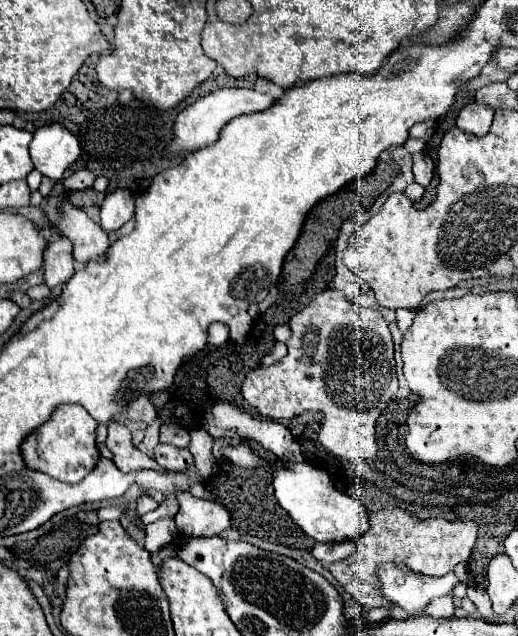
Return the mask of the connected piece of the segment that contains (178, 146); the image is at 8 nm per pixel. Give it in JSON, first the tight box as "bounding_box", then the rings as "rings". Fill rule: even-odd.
{"bounding_box":[168,89,276,153],"rings":[[[218,89],[206,97],[196,99],[190,107],[186,107],[182,113],[178,113],[176,123],[174,123],[174,141],[168,147],[168,153],[176,153],[176,151],[196,151],[200,147],[212,145],[218,135],[220,129],[232,119],[232,117],[240,117],[242,113],[258,113],[268,109],[270,105],[274,105],[276,97],[274,95],[266,95],[266,93],[258,93],[254,89]]]}

